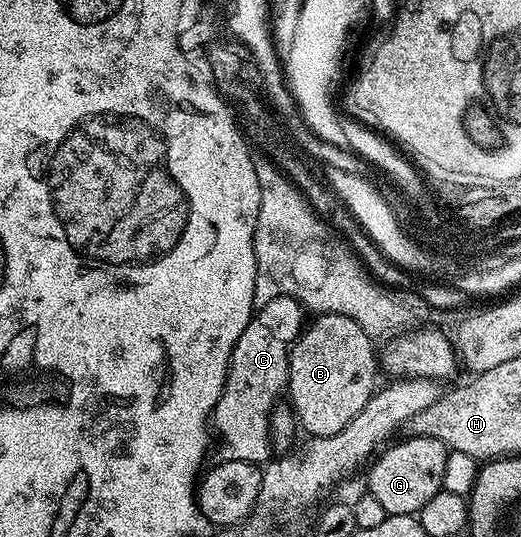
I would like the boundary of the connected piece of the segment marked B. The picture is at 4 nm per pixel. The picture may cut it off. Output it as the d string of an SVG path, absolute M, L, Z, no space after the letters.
M321 313L315 319L309 320L305 324L301 334L297 337L296 342L292 344L288 355L288 383L286 386L286 397L290 402L290 406L295 413L299 428L305 429L308 437L325 437L326 435L338 435L338 431L342 431L342 427L346 427L346 423L350 423L354 419L354 415L358 415L358 411L362 411L362 407L366 407L366 403L376 392L378 382L376 382L376 373L378 374L378 349L375 349L373 338L366 335L366 331L362 331L362 327L358 327L358 323L354 323L354 319L350 319L346 315L338 315L337 313Z

